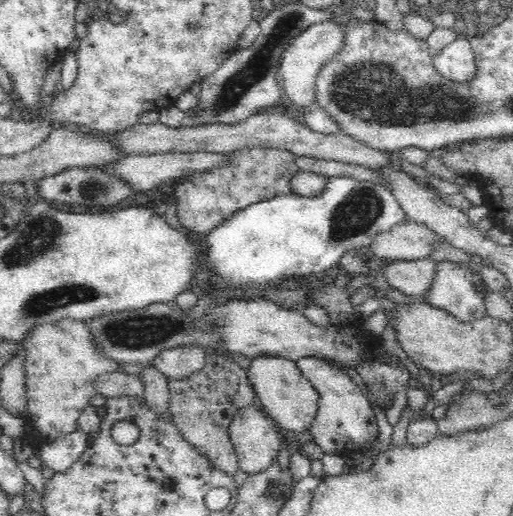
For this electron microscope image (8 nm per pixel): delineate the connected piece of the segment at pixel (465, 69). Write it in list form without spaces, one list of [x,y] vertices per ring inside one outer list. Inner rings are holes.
[[[459,36],[445,46],[439,54],[432,56],[432,61],[438,73],[453,82],[471,82],[477,74],[475,53],[465,36]]]

